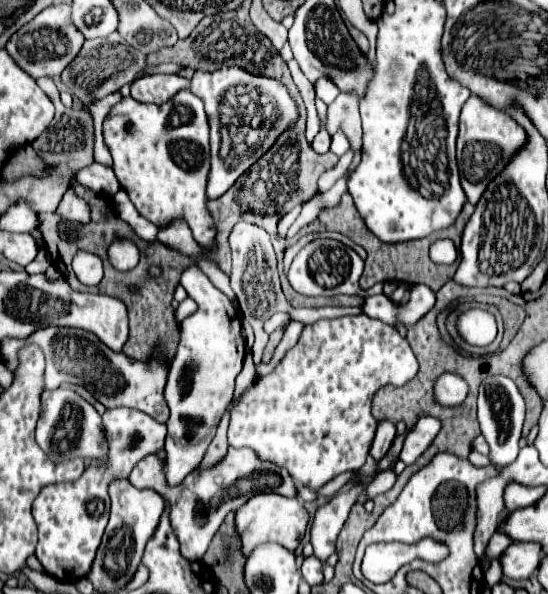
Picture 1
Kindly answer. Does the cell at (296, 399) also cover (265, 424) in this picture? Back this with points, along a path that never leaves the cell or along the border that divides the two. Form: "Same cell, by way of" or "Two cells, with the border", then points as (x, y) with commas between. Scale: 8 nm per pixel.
Same cell, by way of (285, 416)

